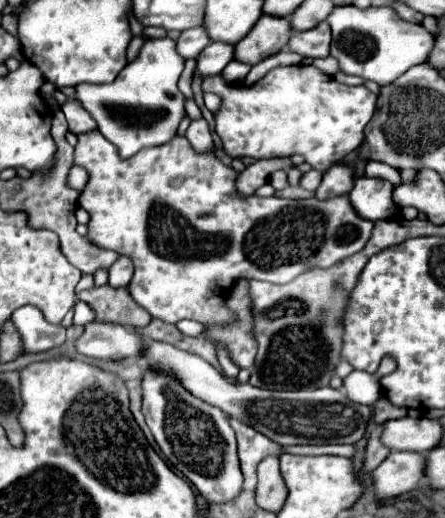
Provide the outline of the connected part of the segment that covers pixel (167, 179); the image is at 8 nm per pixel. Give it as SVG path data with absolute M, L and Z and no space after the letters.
M98 130L78 134L74 148L74 164L86 168L90 180L80 196L80 206L90 212L88 238L106 250L126 254L134 262L134 276L130 280L132 298L166 324L176 324L184 318L200 324L230 324L234 312L226 308L226 294L238 278L266 280L286 284L310 268L330 268L336 262L360 252L370 240L374 222L362 220L346 196L318 200L288 198L260 198L240 196L236 192L238 172L224 166L214 152L194 152L184 136L174 136L170 142L122 160L118 148L108 142Z

